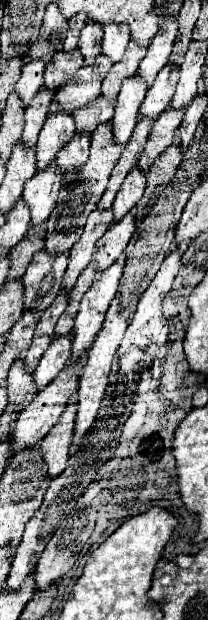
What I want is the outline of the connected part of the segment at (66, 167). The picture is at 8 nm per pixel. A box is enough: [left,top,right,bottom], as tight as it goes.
[56,132,90,174]

